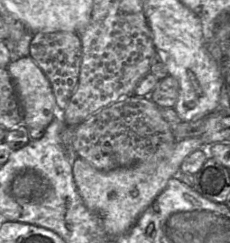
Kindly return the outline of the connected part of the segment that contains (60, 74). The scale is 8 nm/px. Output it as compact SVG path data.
M38 32L30 43L29 56L50 82L52 93L55 98L57 111L64 111L74 93L80 73L82 61L82 44L78 33L74 32Z

